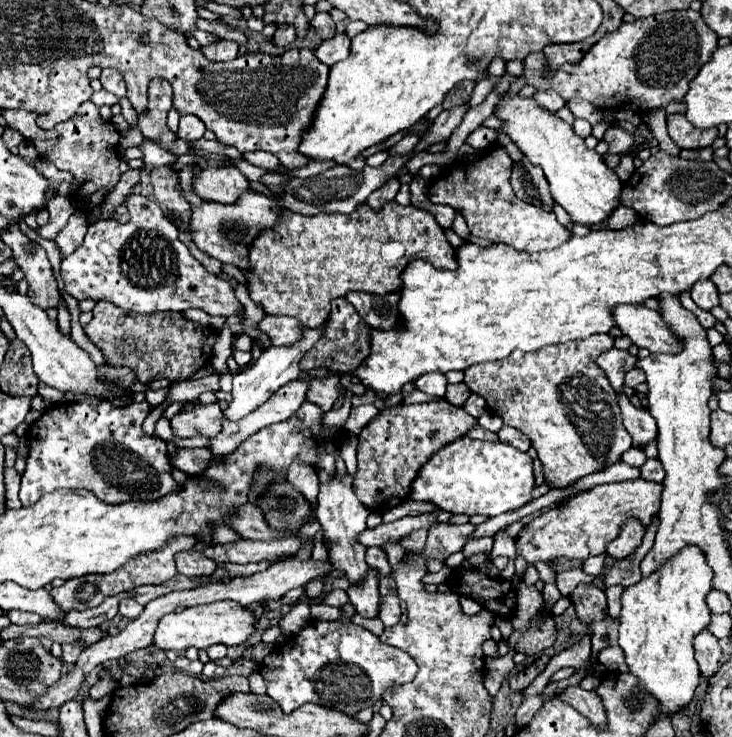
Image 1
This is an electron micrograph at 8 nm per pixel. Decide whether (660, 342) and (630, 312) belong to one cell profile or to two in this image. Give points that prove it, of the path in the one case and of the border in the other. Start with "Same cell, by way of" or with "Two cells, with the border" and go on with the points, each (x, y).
Same cell, by way of (657, 339)

